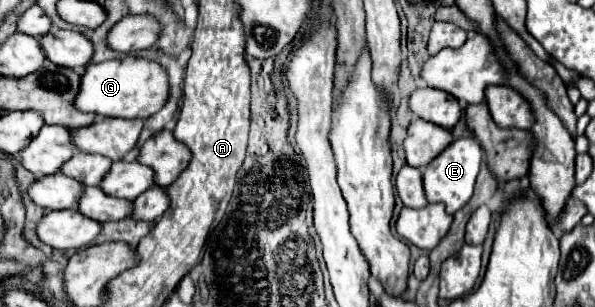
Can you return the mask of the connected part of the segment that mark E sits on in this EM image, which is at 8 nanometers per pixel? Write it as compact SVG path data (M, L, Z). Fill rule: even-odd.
M473 137L455 139L423 171L423 185L425 185L427 201L429 203L445 203L449 215L459 211L473 195L473 185L475 185L475 177L481 167L481 159L483 159L483 149L477 139L473 139Z

